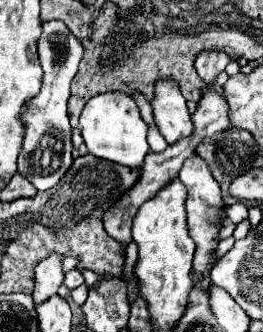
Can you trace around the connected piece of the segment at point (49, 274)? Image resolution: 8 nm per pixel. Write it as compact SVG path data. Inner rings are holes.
M47 257L45 261L41 261L35 267L35 289L33 289L33 303L39 305L43 301L47 301L49 297L53 297L59 289L59 285L63 283L63 273L61 273L61 259L55 257Z

